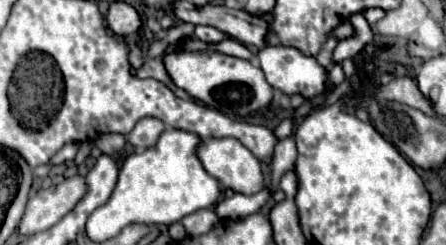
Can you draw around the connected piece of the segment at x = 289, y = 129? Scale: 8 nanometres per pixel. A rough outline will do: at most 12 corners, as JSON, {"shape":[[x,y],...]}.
{"shape":[[293,117],[284,119],[273,131],[279,140],[293,134]]}

